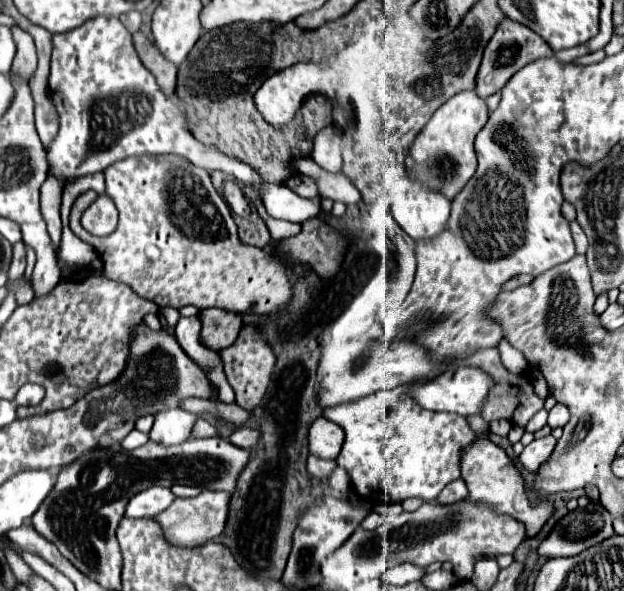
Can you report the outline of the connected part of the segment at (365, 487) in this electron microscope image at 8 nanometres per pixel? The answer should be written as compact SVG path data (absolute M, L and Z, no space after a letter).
M419 378L415 382L397 386L393 390L381 390L371 396L359 398L355 402L347 402L323 410L323 416L327 420L345 428L345 444L341 454L337 456L337 464L349 472L351 484L359 496L371 500L373 494L375 502L381 504L397 504L407 498L421 498L425 502L433 502L449 482L461 476L463 448L477 440L477 432L473 432L467 420L459 414L443 414L421 408L411 396L411 386L425 382L427 382L425 378Z

